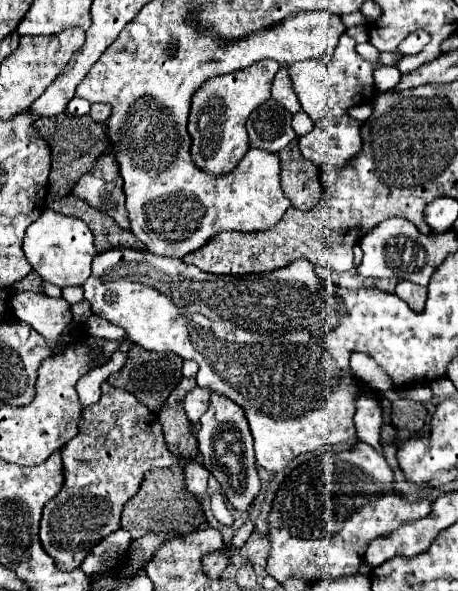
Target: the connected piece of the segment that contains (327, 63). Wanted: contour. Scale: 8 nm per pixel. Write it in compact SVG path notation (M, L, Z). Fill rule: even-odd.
M342 35L334 55L322 55L322 59L306 59L302 63L288 63L288 73L294 85L294 91L300 99L302 109L310 115L312 121L320 121L324 117L344 115L352 105L372 103L374 79L372 65L362 59L356 51L356 41L350 35Z

